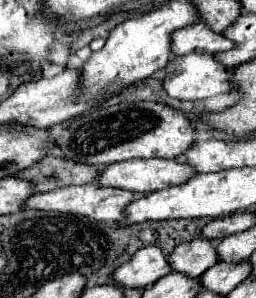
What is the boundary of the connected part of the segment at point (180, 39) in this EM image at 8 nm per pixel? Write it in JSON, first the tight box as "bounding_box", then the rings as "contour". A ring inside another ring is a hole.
{"bounding_box":[173,24,235,56],"contour":[[[195,24],[187,26],[185,30],[177,30],[173,34],[173,54],[183,56],[191,52],[209,52],[209,54],[219,54],[225,50],[231,50],[235,46],[233,40],[225,38],[223,34],[217,34],[209,24]]]}

